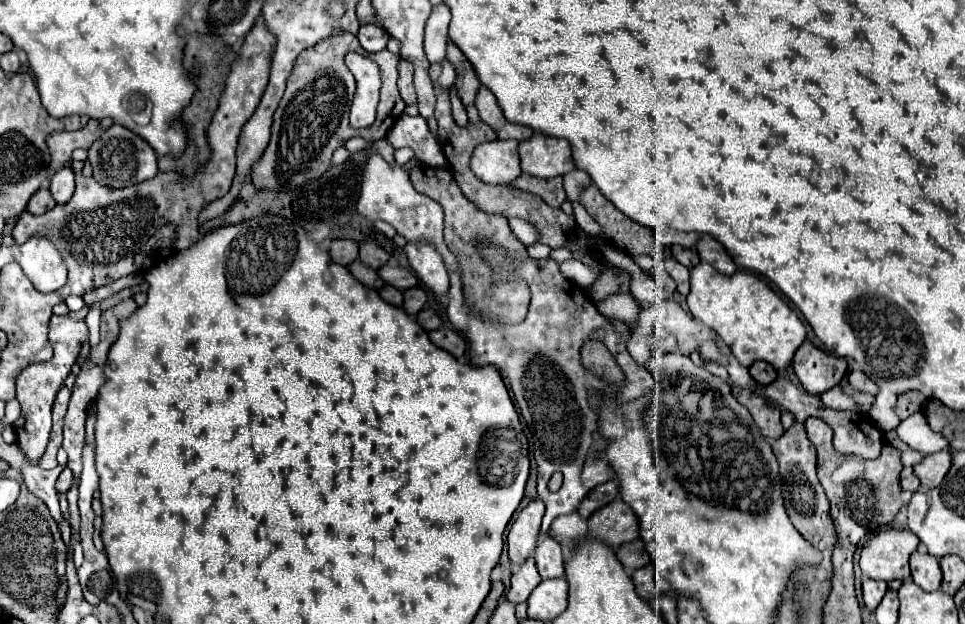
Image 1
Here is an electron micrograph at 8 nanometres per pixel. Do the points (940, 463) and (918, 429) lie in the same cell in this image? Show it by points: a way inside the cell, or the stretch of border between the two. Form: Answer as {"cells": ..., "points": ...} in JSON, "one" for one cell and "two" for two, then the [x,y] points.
{"cells":"two","points":[[924,456],[949,448]]}

